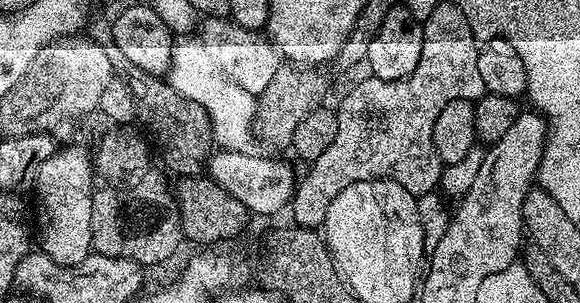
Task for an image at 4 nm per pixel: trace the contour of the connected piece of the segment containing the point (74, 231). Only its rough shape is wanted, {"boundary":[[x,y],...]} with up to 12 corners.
{"boundary":[[80,146],[36,169],[39,249],[54,264],[93,253],[94,162]]}

